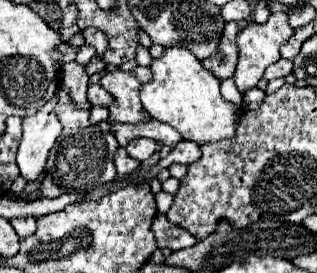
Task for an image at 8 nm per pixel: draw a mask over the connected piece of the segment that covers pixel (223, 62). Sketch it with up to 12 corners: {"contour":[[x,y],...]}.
{"contour":[[226,23],[216,53],[202,61],[220,81],[234,75],[238,23]]}

